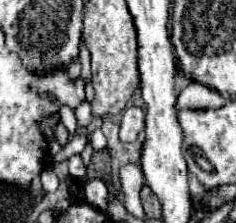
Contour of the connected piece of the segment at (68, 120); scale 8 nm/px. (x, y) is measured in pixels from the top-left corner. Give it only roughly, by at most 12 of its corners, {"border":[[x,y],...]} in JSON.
{"border":[[61,105],[59,117],[71,133],[77,131],[71,107]]}

